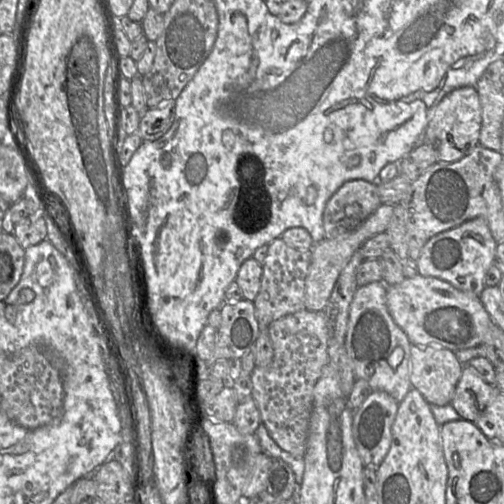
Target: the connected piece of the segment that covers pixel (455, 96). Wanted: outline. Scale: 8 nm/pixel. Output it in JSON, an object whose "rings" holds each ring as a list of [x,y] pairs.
{"rings":[[[475,86],[454,89],[437,105],[432,119],[422,135],[423,143],[437,149],[439,161],[456,162],[479,145],[482,111]]]}

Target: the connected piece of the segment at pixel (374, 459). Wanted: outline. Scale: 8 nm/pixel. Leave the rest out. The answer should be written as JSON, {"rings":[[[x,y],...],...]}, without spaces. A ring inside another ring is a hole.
{"rings":[[[375,390],[353,411],[352,435],[363,465],[379,466],[392,442],[392,425],[399,402]]]}

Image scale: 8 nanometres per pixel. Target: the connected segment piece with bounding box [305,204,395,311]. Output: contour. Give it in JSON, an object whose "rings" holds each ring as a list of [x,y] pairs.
{"rings":[[[381,204],[356,230],[335,239],[323,239],[311,248],[311,264],[305,284],[305,309],[308,311],[324,310],[334,285],[352,255],[369,238],[382,233],[388,227],[394,213],[392,204]]]}

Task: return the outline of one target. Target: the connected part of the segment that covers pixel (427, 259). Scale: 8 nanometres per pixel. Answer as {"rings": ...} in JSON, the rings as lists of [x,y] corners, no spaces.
{"rings":[[[484,218],[468,220],[426,242],[416,261],[418,274],[439,278],[460,291],[480,296],[485,288],[485,275],[495,262],[497,245]]]}

